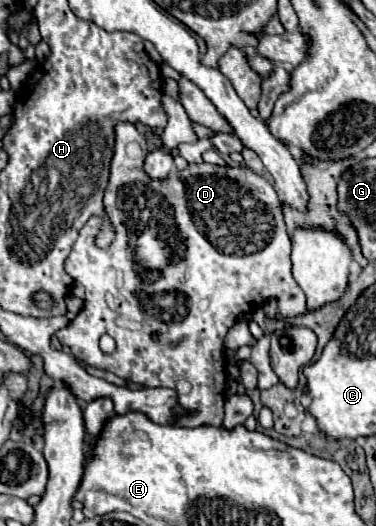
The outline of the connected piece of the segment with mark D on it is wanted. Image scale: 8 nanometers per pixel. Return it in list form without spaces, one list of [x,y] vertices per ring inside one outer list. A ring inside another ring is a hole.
[[[118,124],[116,126],[116,146],[114,146],[114,156],[112,156],[112,166],[110,166],[110,182],[108,188],[104,192],[104,210],[106,216],[112,220],[112,226],[116,230],[116,240],[106,248],[100,250],[94,246],[94,236],[98,234],[98,228],[102,224],[102,218],[92,216],[86,226],[80,230],[78,240],[72,246],[70,256],[66,258],[66,272],[80,284],[84,284],[86,288],[86,298],[84,298],[84,306],[78,312],[78,316],[66,326],[62,328],[62,332],[56,332],[56,338],[60,340],[62,346],[70,346],[70,350],[74,352],[74,356],[82,358],[84,362],[88,362],[90,366],[114,372],[116,376],[142,384],[146,388],[156,388],[156,386],[166,386],[166,388],[174,388],[178,390],[178,380],[186,380],[190,382],[192,390],[186,392],[178,392],[178,402],[180,406],[188,412],[182,420],[176,420],[174,424],[182,424],[182,426],[202,426],[202,424],[210,424],[210,426],[222,426],[222,418],[224,418],[224,392],[226,392],[226,360],[224,360],[224,336],[226,332],[234,326],[234,322],[242,316],[242,314],[250,314],[254,312],[258,306],[264,304],[264,300],[268,298],[276,298],[278,300],[278,310],[282,318],[296,318],[296,316],[304,316],[306,314],[306,296],[302,292],[302,288],[294,282],[292,272],[290,272],[290,252],[292,252],[292,244],[290,244],[290,236],[286,232],[286,224],[284,224],[284,214],[282,214],[282,202],[272,186],[272,182],[262,176],[256,174],[244,166],[216,166],[216,164],[208,164],[208,162],[200,162],[200,164],[188,164],[186,170],[182,170],[182,180],[178,180],[178,174],[166,176],[166,180],[150,180],[150,176],[146,176],[142,164],[144,158],[148,154],[146,148],[146,138],[132,126],[132,124]],[[102,334],[110,334],[116,340],[116,352],[114,354],[102,354],[98,348],[98,340]]]

